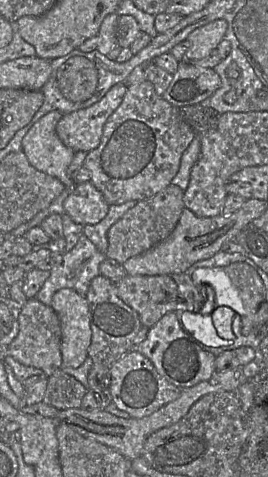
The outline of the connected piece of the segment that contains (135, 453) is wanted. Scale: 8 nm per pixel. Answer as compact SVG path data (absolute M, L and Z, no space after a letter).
M251 366L228 371L216 370L208 380L199 382L192 387L183 388L177 399L143 418L120 418L106 410L87 411L80 407L59 411L57 419L69 424L80 435L117 450L128 460L134 460L141 456L144 443L152 433L181 420L201 397L215 392L232 391L249 379L252 379Z

